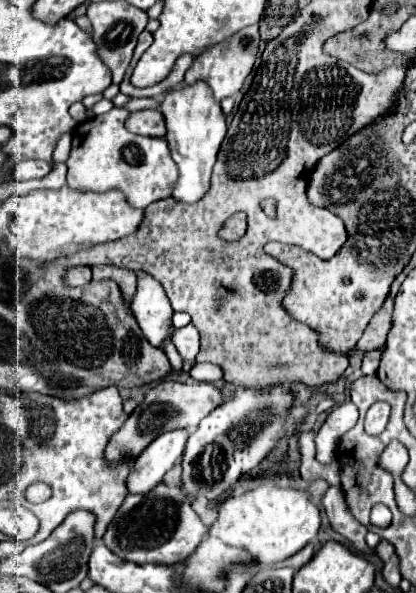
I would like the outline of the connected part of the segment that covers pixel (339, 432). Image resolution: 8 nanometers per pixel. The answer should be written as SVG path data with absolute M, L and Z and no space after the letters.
M346 401L344 405L338 405L326 419L326 423L320 427L316 435L316 457L328 459L328 463L336 457L336 449L340 443L340 437L348 433L358 421L358 409L352 405L352 401Z

